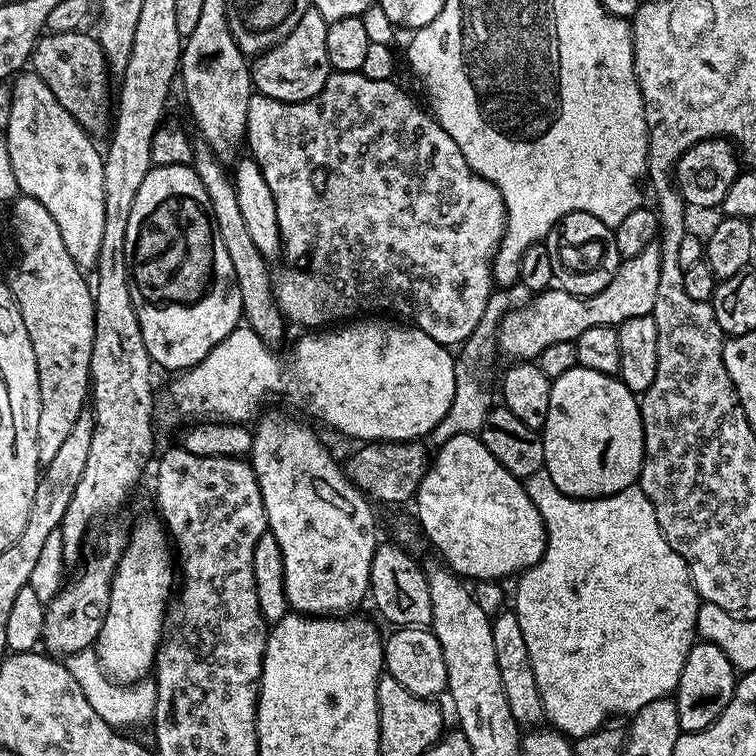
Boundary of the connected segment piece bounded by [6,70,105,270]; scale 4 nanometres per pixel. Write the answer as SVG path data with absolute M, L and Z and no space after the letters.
M24 70L19 73L11 81L12 101L10 102L10 122L6 129L6 139L8 141L8 153L10 154L10 166L12 167L12 178L15 187L21 193L30 198L38 198L38 202L42 202L42 206L46 206L46 211L52 215L54 222L58 222L58 231L62 233L62 242L66 242L66 250L70 250L70 258L74 258L74 262L81 270L95 269L98 262L99 246L102 243L102 230L105 229L105 203L102 194L102 170L104 169L104 158L101 149L96 149L96 144L91 135L85 132L83 126L80 125L75 118L68 113L66 106L62 106L62 102L58 102L58 98L54 98L54 93L50 90L50 86L46 86L46 82L42 82L42 78L38 78L38 74L31 70Z

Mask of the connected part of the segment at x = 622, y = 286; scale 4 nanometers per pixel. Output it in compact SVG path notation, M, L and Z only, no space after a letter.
M659 243L646 246L642 254L624 260L610 278L606 290L598 290L593 296L575 296L559 286L553 286L533 295L524 307L514 307L505 314L496 334L499 351L516 362L532 362L554 342L574 342L593 326L607 324L619 326L630 318L650 316L654 310L654 297L658 295Z

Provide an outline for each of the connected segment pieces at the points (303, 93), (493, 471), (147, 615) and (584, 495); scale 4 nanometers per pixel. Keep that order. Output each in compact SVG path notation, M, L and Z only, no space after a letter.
M309 7L308 12L302 14L298 26L294 26L294 30L290 30L290 34L282 38L282 42L278 42L270 50L261 52L255 57L251 65L253 89L261 96L269 96L287 104L302 102L317 96L322 86L326 86L330 75L326 58L328 26L329 21L324 20L316 8Z
M458 434L458 438L450 438L450 442L439 445L435 451L414 497L414 516L419 531L423 535L425 532L429 542L440 551L439 559L457 576L472 582L500 582L505 579L503 576L515 577L538 563L546 550L548 532L544 529L542 514L538 514L538 506L534 506L521 477L503 468L498 458L486 450L479 435Z
M159 519L140 520L131 525L128 545L112 579L106 623L94 645L109 680L118 684L137 684L153 671L156 652L166 636L166 617L173 592L174 556L166 539L166 529Z
M577 366L566 370L566 374L562 374L559 378L553 380L550 390L550 410L546 414L542 435L544 437L543 471L548 472L550 478L554 478L554 486L558 486L558 490L562 490L562 494L574 496L578 500L599 500L602 496L613 496L622 490L633 487L640 479L640 467L644 464L644 427L640 417L640 402L637 393L625 386L619 375L607 376L598 370Z

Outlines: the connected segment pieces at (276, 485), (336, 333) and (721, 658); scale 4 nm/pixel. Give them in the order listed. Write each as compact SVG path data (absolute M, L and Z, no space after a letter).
M268 416L260 425L255 425L250 453L250 463L266 506L268 531L278 538L278 546L282 546L288 606L293 613L317 618L348 614L359 609L356 607L366 600L370 592L370 566L378 543L373 505L359 488L348 481L343 467L332 461L327 446L306 425L288 416Z
M356 318L331 330L304 334L293 346L288 360L284 361L272 353L275 351L265 344L253 328L238 326L230 335L222 338L222 342L218 342L218 346L214 346L214 350L210 350L202 362L173 375L176 377L169 382L168 389L164 393L161 391L155 401L155 427L160 430L176 428L180 420L244 424L267 400L281 396L293 408L293 413L305 412L329 424L334 431L353 436L356 442L419 441L431 437L438 422L446 418L450 402L454 402L456 362L453 353L448 353L451 351L445 345L434 342L434 338L430 338L430 334L421 328L395 322L400 323L392 318Z
M705 642L693 644L674 693L681 733L706 730L706 726L713 724L722 710L726 710L736 689L737 679L730 660L718 646Z

